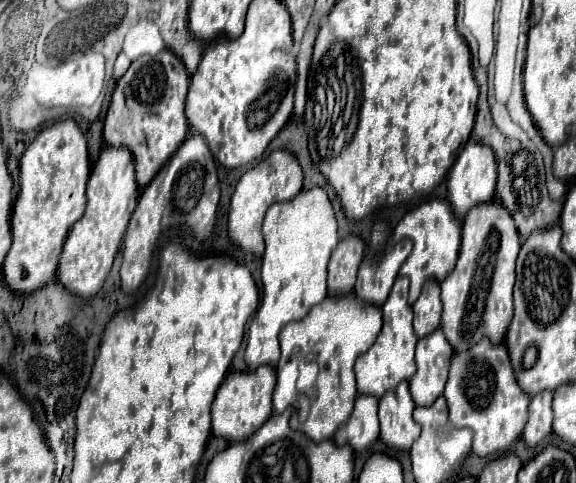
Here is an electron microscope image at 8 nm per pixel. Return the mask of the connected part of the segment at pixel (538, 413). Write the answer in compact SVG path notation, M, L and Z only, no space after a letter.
M540 392L532 396L528 412L530 418L522 438L528 446L536 446L552 432L552 392Z

